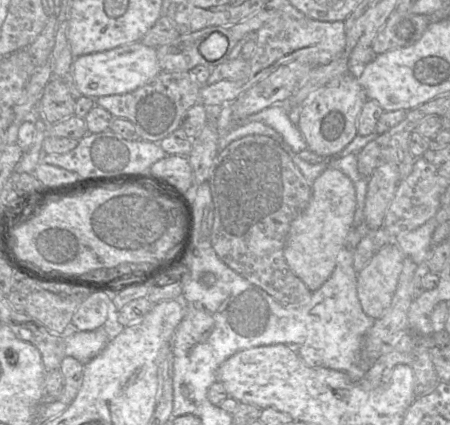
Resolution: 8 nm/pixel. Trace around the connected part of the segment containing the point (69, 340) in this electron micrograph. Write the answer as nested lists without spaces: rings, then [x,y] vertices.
[[[103,327],[69,334],[64,338],[65,355],[86,364],[105,348],[109,340]]]

